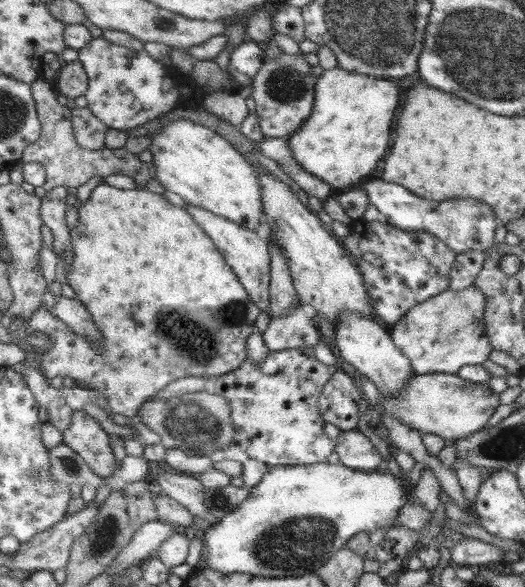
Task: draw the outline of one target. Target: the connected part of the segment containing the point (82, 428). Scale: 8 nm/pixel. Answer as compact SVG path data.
M76 410L71 427L64 433L64 441L80 453L101 476L111 476L117 471L117 455L113 451L109 433L103 425L89 415Z

